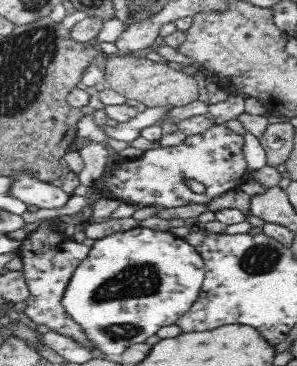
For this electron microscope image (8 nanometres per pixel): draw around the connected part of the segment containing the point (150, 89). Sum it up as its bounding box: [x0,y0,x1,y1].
[104,58,200,108]

